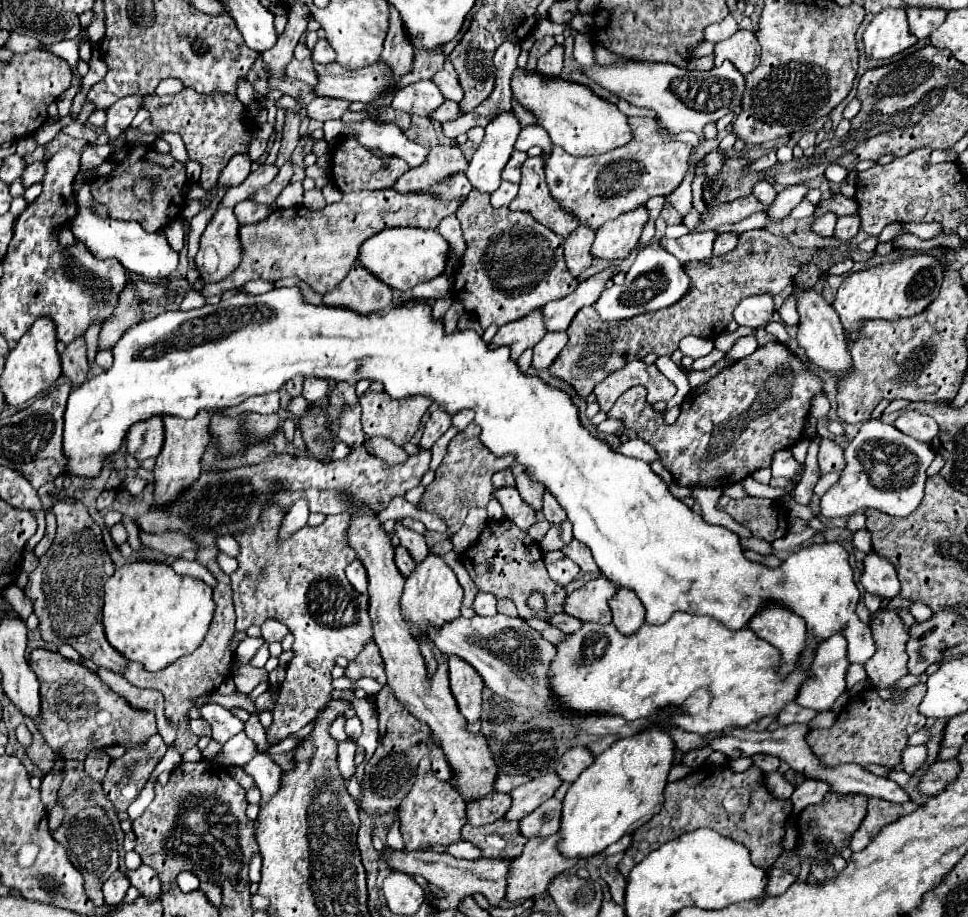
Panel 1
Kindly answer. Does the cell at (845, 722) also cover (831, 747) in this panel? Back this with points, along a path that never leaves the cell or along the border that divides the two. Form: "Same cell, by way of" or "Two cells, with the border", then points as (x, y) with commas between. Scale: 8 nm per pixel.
Same cell, by way of (831, 739)

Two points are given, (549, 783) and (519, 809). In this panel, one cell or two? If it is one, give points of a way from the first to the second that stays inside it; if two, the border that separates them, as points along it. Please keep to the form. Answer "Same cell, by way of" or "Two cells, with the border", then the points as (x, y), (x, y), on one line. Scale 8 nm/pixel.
Same cell, by way of (533, 798)

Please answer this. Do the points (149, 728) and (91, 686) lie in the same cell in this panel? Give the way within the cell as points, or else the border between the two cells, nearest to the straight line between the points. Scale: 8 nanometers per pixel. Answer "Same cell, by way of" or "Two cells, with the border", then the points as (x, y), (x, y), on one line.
Same cell, by way of (100, 693)

